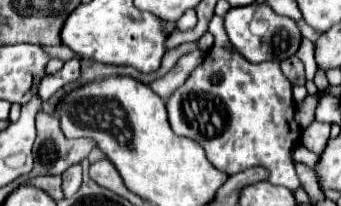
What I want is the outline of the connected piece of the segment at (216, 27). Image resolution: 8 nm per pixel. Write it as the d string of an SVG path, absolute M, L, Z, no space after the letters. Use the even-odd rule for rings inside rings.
M222 16L212 18L208 32L214 36L214 46L188 80L166 100L172 130L198 142L210 164L228 176L252 166L264 166L270 172L270 184L296 190L300 182L290 152L300 140L300 126L294 120L292 84L282 76L280 64L250 64L244 60L228 42ZM184 100L188 100L188 108L184 108ZM216 104L220 104L220 110L224 108L224 114L216 110Z

